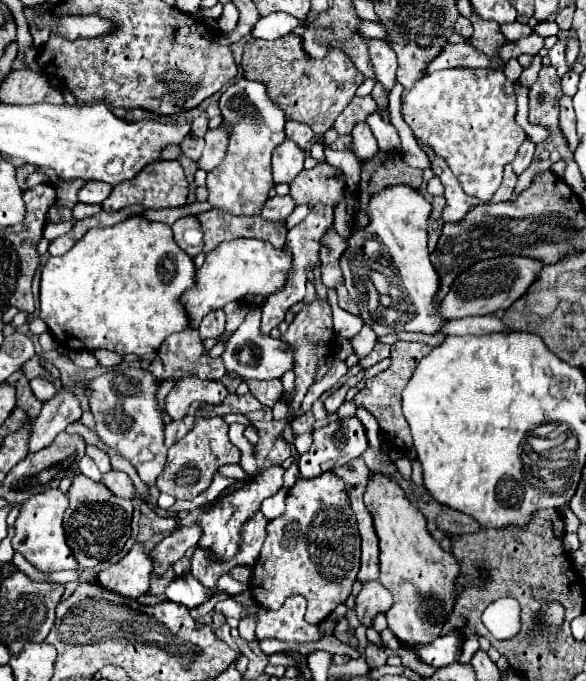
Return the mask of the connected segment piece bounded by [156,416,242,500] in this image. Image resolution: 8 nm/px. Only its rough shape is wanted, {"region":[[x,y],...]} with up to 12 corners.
{"region":[[198,418],[168,450],[158,490],[194,500],[242,452],[228,424]]}

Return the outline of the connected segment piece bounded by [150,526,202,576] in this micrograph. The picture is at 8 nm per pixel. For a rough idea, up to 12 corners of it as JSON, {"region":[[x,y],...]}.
{"region":[[198,526],[178,528],[152,552],[152,574],[162,576],[202,536]]}

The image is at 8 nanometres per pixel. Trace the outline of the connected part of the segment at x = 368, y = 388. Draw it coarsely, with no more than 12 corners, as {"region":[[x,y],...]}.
{"region":[[394,342],[386,374],[368,378],[356,406],[392,444],[412,444],[402,394],[432,348]]}

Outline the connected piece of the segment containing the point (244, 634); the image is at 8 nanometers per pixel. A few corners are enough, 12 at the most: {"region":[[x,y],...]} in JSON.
{"region":[[240,620],[238,634],[246,642],[256,640],[256,622]]}

